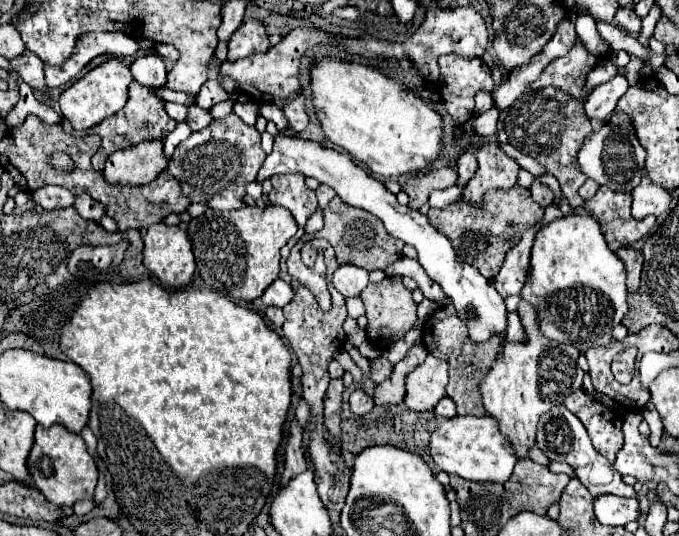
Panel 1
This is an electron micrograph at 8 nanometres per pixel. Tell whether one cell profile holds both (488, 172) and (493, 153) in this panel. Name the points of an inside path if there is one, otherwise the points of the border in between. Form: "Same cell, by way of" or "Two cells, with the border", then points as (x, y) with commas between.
Same cell, by way of (485, 163)

